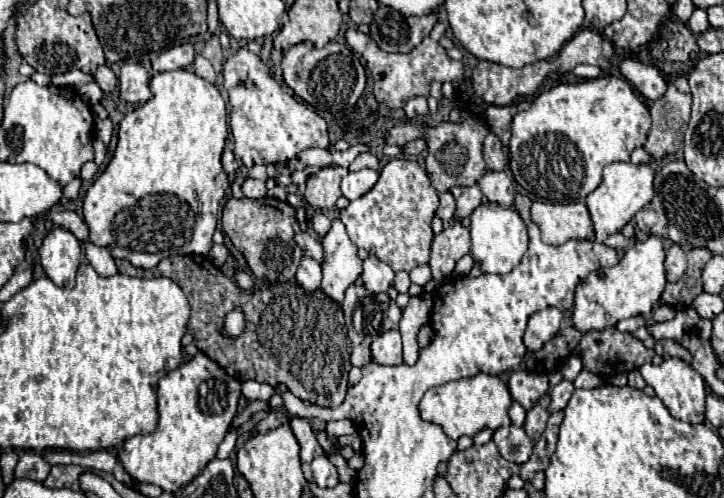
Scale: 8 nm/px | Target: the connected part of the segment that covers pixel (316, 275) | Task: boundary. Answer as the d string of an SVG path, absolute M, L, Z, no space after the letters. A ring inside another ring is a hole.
M303 256L295 278L303 288L307 288L307 292L315 292L321 286L321 264L313 258Z

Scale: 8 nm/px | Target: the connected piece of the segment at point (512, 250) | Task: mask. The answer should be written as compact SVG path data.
M487 202L477 206L469 216L469 230L471 230L471 254L475 262L481 266L483 272L489 274L507 274L519 260L523 258L529 236L527 226L521 218L521 214L515 208L505 208L497 202Z

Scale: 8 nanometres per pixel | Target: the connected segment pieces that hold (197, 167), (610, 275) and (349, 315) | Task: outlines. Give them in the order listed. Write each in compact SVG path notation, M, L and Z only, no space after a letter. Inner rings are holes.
M179 68L153 74L151 92L153 98L127 114L119 124L115 154L83 198L83 216L91 242L109 248L113 258L125 258L137 268L155 268L169 256L207 256L213 246L211 238L217 228L219 202L229 188L229 178L221 166L229 128L219 88L199 74Z
M649 236L647 240L637 240L625 250L619 264L609 268L599 268L591 272L585 282L579 282L573 304L573 326L581 332L603 330L615 326L617 320L643 316L649 318L653 308L659 304L665 280L665 244L659 236Z
M353 284L347 288L345 292L345 300L341 304L343 312L345 312L345 324L347 324L347 332L349 332L349 340L353 344L351 350L351 364L357 368L363 368L367 362L371 362L371 342L381 336L383 332L397 328L399 320L401 320L401 308L387 296L387 294L369 294L365 290L365 286L361 284Z

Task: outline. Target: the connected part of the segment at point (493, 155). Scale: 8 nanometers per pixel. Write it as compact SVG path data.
M489 132L483 142L483 156L485 156L489 170L503 170L505 168L505 154L501 148L503 148L501 140L493 132Z

